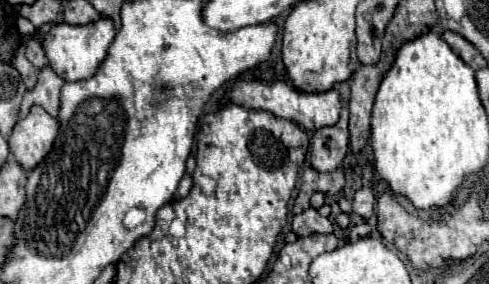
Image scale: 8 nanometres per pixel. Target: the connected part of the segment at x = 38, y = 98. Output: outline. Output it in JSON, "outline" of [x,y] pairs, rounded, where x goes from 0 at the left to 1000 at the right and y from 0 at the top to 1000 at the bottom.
{"outline":[[[100,232],[80,246],[76,303],[47,338],[43,387],[39,387],[39,423],[59,401],[59,380],[67,366],[80,366],[96,394],[117,401],[121,394],[121,317],[125,317],[125,303],[129,303],[129,282]]]}

